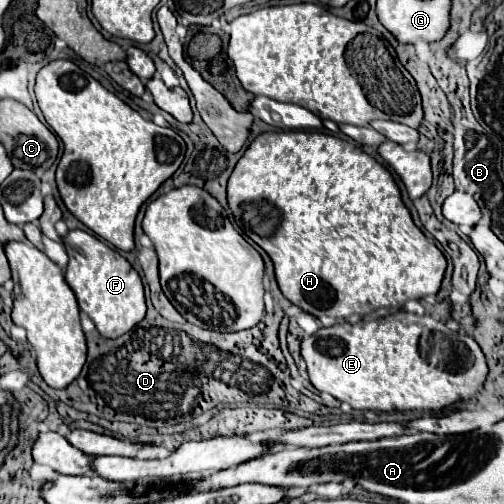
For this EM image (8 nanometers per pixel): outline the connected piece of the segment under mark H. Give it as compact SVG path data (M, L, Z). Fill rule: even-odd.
M270 131L258 135L228 179L228 207L238 227L260 245L274 263L282 295L314 317L370 315L378 307L436 295L446 259L428 243L402 203L390 171L352 141L320 131Z

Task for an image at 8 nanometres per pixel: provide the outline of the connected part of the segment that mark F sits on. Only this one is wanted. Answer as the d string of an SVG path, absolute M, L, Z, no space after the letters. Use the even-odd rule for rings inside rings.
M74 229L62 239L66 253L70 257L66 267L66 283L72 287L80 312L94 321L96 329L102 337L116 339L128 333L134 325L138 325L146 315L144 287L140 275L132 269L132 265L110 245L100 241L88 231Z

